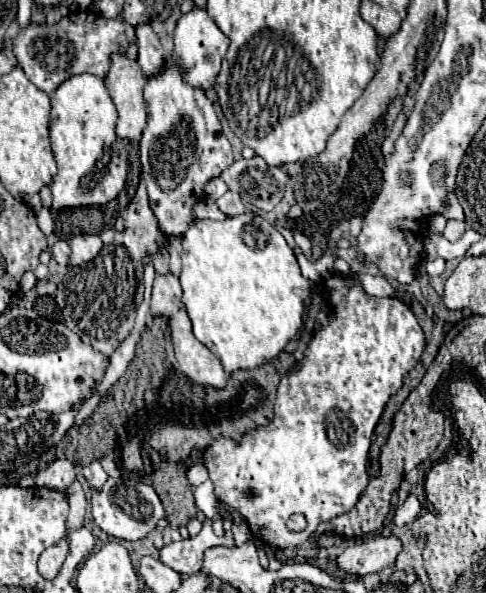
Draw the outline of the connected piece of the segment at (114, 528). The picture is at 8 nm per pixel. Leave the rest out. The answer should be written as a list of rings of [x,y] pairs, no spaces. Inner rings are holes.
[[[109,477],[101,489],[91,491],[91,513],[101,531],[125,541],[139,541],[147,537],[151,531],[155,531],[157,523],[165,519],[165,509],[155,489],[149,483],[125,477]]]

